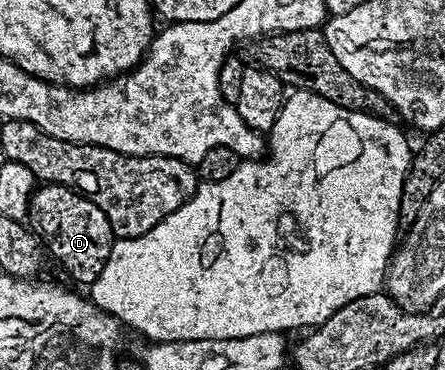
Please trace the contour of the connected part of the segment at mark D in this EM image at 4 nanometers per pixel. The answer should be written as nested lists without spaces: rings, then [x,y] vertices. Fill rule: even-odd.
[[[54,184],[40,185],[31,196],[29,222],[37,231],[42,245],[49,251],[50,257],[52,254],[77,281],[95,282],[102,276],[106,266],[108,269],[116,236],[111,231],[105,212],[101,212],[97,204],[93,204],[78,190]]]

